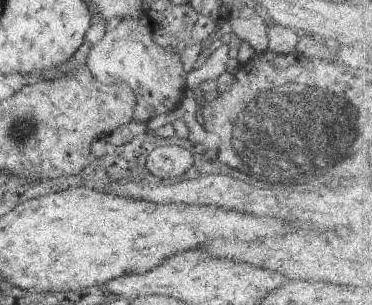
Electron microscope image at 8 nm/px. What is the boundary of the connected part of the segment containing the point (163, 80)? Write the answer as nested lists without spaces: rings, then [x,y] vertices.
[[[125,17],[112,24],[110,31],[106,31],[100,40],[91,45],[86,63],[89,70],[99,80],[105,83],[123,81],[136,92],[137,100],[133,120],[137,122],[149,122],[157,115],[169,112],[184,93],[185,72],[179,56],[173,50],[167,50],[167,48],[155,43],[151,38],[151,31],[146,22],[137,20],[135,17]]]

